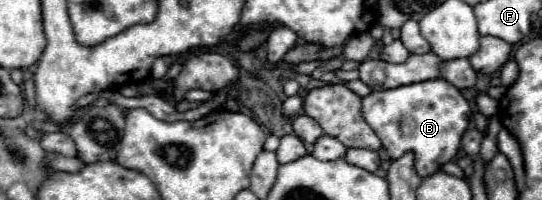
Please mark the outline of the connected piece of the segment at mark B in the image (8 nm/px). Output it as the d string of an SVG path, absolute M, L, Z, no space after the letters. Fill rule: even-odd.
M444 79L420 81L396 89L378 89L362 99L362 113L388 149L390 159L412 151L420 177L436 173L458 153L460 139L470 123L470 105L464 95Z

